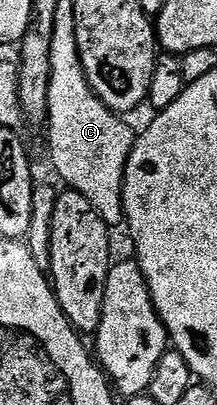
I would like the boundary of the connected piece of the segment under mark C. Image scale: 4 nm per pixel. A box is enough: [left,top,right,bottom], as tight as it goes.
[45,37,137,229]

